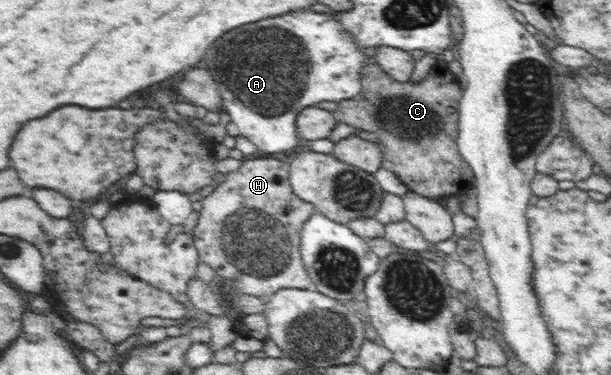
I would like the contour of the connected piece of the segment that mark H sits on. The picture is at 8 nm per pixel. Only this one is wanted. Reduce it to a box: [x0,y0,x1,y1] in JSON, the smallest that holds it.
[190,159,316,297]

